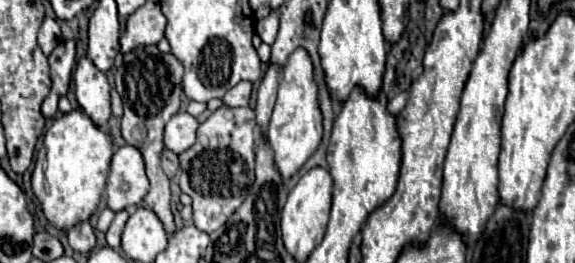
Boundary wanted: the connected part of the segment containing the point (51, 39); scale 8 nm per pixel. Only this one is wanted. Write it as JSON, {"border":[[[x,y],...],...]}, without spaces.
{"border":[[[45,17],[43,25],[39,29],[39,47],[41,47],[41,51],[45,55],[49,55],[57,47],[59,41],[61,41],[61,29],[59,29],[57,21],[51,19],[51,17]]]}

